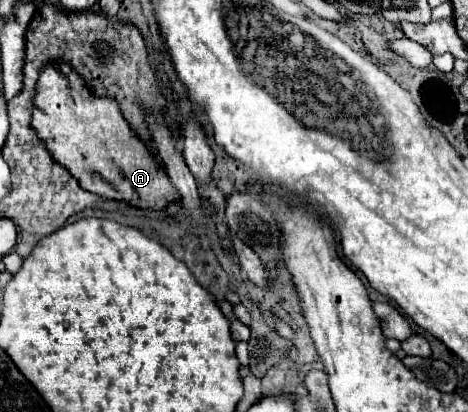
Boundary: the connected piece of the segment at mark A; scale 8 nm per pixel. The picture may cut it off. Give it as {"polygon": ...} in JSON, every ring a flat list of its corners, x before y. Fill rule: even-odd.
{"polygon":[[47,66,37,82,37,98,33,108,33,120,31,126,37,130,41,140,47,144,53,160,69,168,69,172,79,180,81,188,93,194,99,194,103,198,111,200,125,200,131,206,149,208,149,210,165,210,169,202,179,200,177,192,173,190,173,184,169,182,165,170,159,166,159,162,147,152,143,142,131,132,129,124,119,112,119,106,115,100,107,98,95,98,83,84,83,78,73,70,65,68,59,70,57,66]]}

